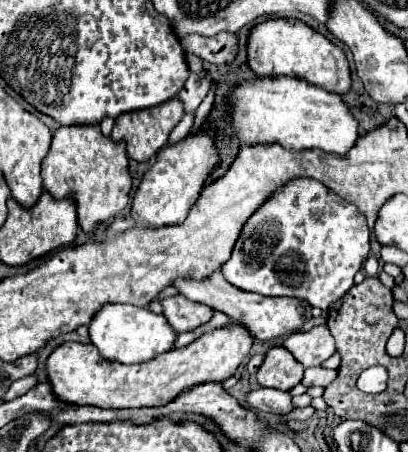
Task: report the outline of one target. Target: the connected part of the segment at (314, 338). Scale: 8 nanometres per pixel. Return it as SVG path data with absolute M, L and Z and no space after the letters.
M318 325L306 333L292 333L282 343L292 357L304 367L318 367L334 355L334 337L326 325Z

